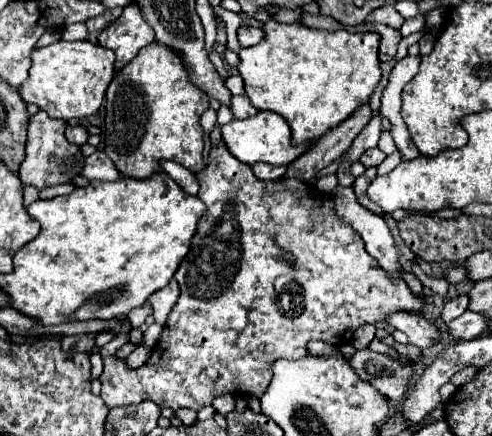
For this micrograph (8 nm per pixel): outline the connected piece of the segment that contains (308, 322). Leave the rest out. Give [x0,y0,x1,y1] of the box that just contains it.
[99,141,427,411]

